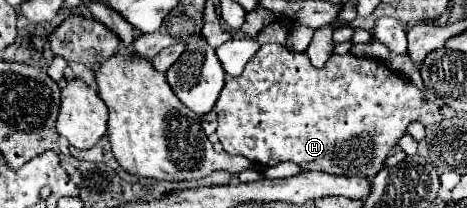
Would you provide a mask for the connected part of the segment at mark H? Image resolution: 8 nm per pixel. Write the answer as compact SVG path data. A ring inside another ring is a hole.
M263 45L239 77L227 75L215 113L219 121L217 135L225 153L243 155L263 167L293 161L305 171L325 171L347 177L359 175L369 179L383 169L383 161L411 121L433 125L443 119L433 101L425 101L411 81L395 75L383 61L359 59L351 53L333 53L327 63L317 69L309 63L307 53L291 51L285 45Z

